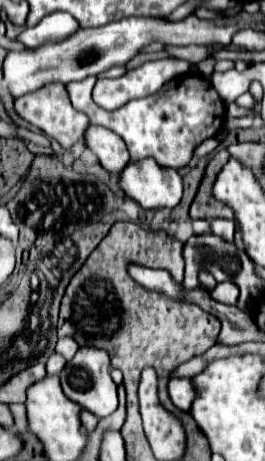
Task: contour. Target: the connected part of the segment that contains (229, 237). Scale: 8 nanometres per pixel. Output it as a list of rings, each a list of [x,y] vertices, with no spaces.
[[[213,219],[209,221],[211,223],[211,233],[213,235],[219,235],[223,241],[229,241],[233,243],[233,233],[235,233],[235,223],[229,219]]]

